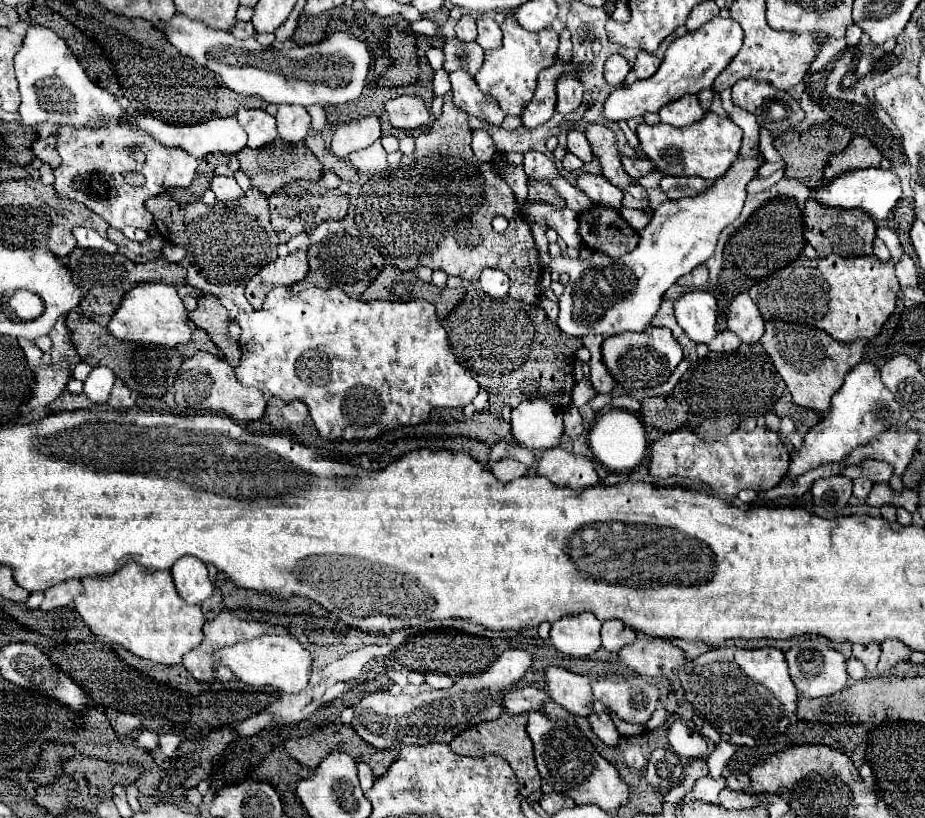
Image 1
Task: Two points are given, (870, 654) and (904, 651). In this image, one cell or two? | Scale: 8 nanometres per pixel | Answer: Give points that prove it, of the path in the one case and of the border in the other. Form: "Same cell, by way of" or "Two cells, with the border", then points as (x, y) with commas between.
Two cells, with the border (875, 675), (876, 666), (879, 662), (881, 654), (881, 644)

